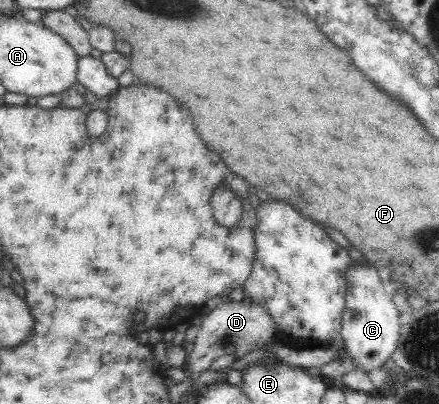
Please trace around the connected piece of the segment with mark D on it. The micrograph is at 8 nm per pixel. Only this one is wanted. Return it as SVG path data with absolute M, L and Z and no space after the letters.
M247 298L241 301L224 299L207 316L202 318L198 335L194 340L191 356L186 358L185 369L188 374L197 377L210 368L211 363L221 356L233 355L233 360L241 360L250 352L277 344L274 336L280 333L266 308Z

